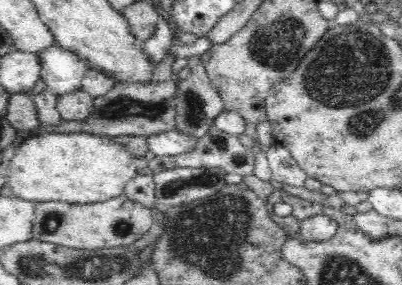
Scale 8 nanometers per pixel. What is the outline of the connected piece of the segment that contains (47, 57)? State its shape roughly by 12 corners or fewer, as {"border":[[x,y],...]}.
{"border":[[53,44],[37,56],[47,90],[59,98],[82,89],[89,68]]}

